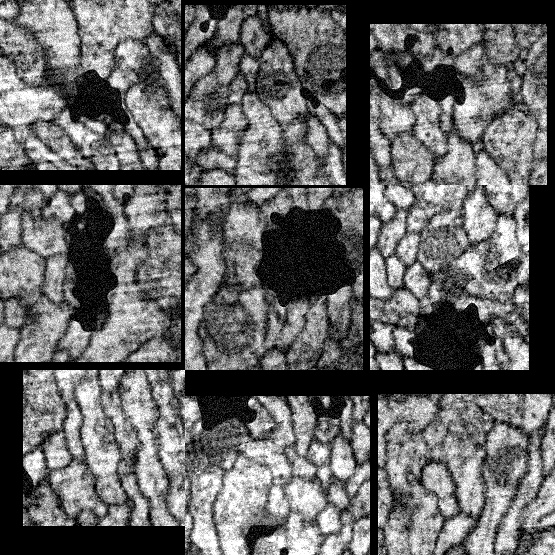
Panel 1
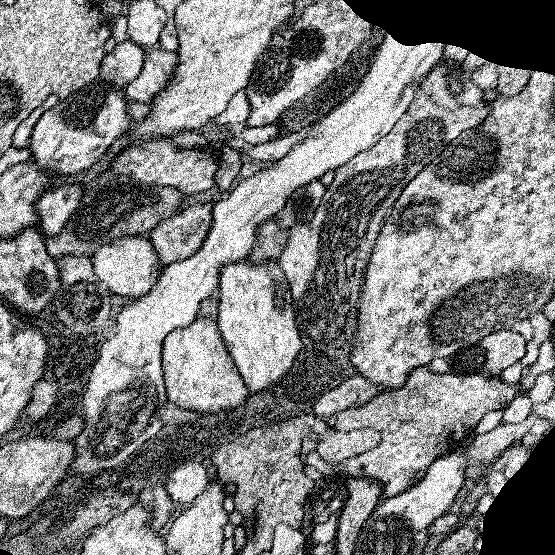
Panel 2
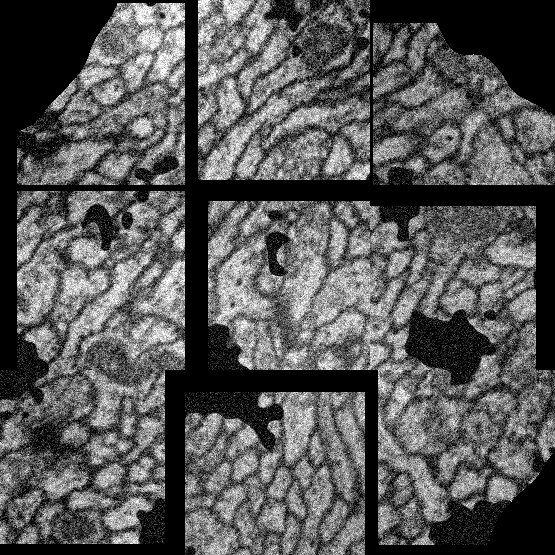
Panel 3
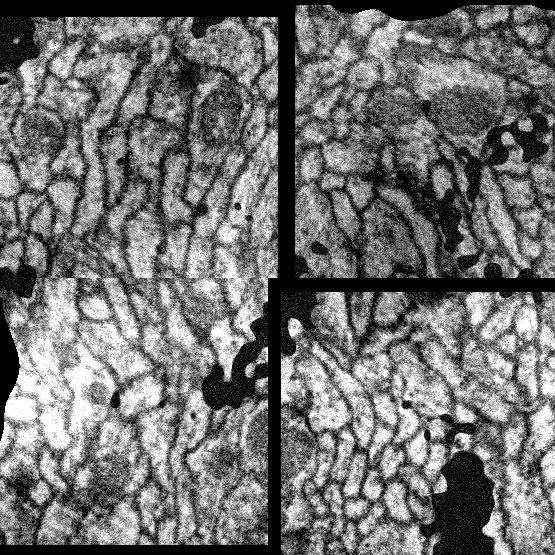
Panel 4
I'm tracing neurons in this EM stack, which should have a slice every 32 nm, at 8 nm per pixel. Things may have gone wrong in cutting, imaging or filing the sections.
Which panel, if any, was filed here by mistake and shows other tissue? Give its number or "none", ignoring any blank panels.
2

